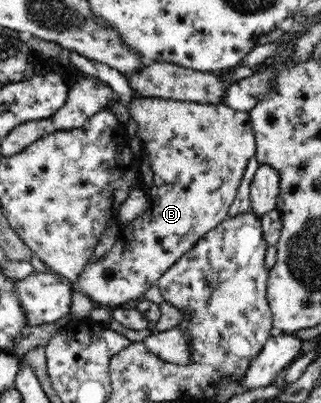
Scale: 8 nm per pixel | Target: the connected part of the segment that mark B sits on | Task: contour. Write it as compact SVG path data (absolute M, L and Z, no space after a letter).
M138 96L132 102L124 105L128 110L129 118L136 121L137 130L135 134L140 139L140 144L145 145L144 150L149 154L149 162L153 168L154 186L150 188L148 192L148 202L150 206L146 206L144 214L140 218L134 218L132 222L128 222L126 226L119 227L119 233L117 234L116 241L111 248L111 251L104 255L102 260L94 261L90 260L84 270L80 272L78 281L73 283L73 289L82 292L88 296L98 305L104 305L104 308L113 309L118 306L124 306L125 303L129 303L131 300L140 299L152 286L157 284L158 280L164 276L166 269L169 269L189 248L192 248L194 244L202 238L209 230L217 227L223 219L228 217L230 206L234 202L237 195L238 187L240 186L242 177L244 176L248 161L256 152L256 137L254 136L254 127L252 127L252 121L250 121L250 113L240 112L226 106L224 103L198 103L194 101L180 101L178 99L165 99L158 97L144 97Z

